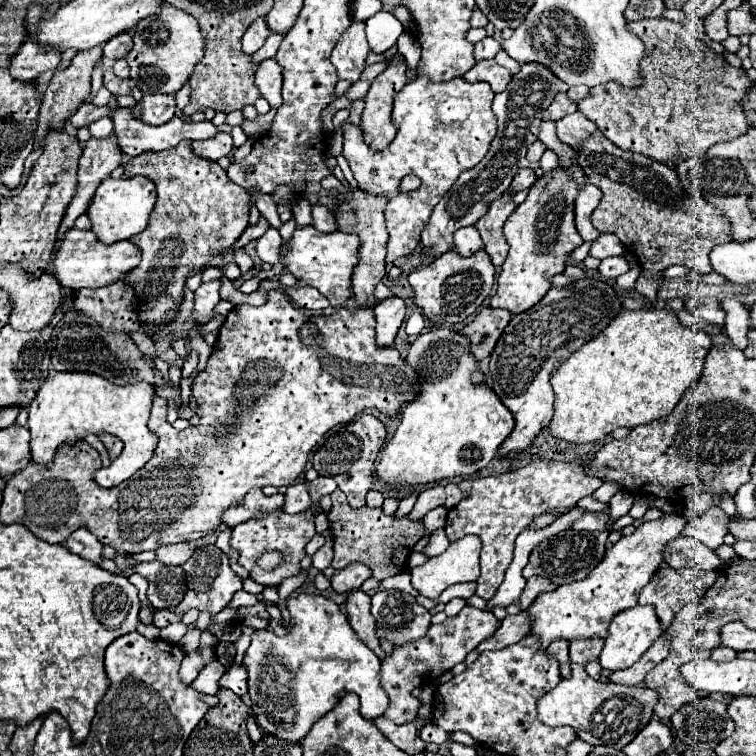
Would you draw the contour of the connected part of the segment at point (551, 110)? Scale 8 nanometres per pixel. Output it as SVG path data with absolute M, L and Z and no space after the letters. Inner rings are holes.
M558 94L554 100L552 100L552 104L544 110L544 120L560 120L562 116L566 116L566 114L570 114L570 112L574 112L576 110L576 104L572 102L572 100L568 100L566 98L566 94Z

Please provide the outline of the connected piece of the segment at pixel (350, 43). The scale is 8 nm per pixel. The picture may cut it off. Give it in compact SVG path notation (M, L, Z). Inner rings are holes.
M354 20L350 28L340 36L338 44L332 50L330 62L334 64L338 78L356 82L364 70L364 62L370 48L364 36L364 22Z

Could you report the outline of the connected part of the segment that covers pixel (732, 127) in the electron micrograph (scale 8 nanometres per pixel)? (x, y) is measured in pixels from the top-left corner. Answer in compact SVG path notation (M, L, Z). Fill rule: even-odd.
M666 18L628 22L626 28L636 34L646 46L644 58L640 60L642 84L634 88L620 86L618 82L598 84L590 88L590 94L586 98L576 102L578 110L586 114L608 140L624 150L632 150L664 162L668 160L668 156L672 156L672 152L680 152L680 156L684 158L696 156L696 152L706 152L718 142L734 140L748 132L750 126L738 102L742 100L746 88L750 88L752 80L742 68L734 68L722 56L712 52L700 38L684 32L682 24L670 22Z

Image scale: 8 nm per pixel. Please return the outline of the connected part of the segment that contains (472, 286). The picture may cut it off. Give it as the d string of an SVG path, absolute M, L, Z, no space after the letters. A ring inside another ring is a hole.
M484 248L472 256L460 256L452 250L438 256L432 264L416 268L408 276L408 282L414 288L414 304L420 306L434 324L454 324L474 314L490 296L494 284L494 266Z

